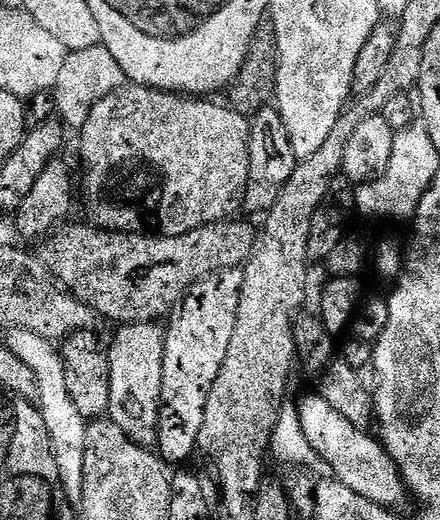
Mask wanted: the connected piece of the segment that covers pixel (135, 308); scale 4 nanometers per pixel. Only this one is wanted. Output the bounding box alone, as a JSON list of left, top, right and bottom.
[42,218,258,326]

